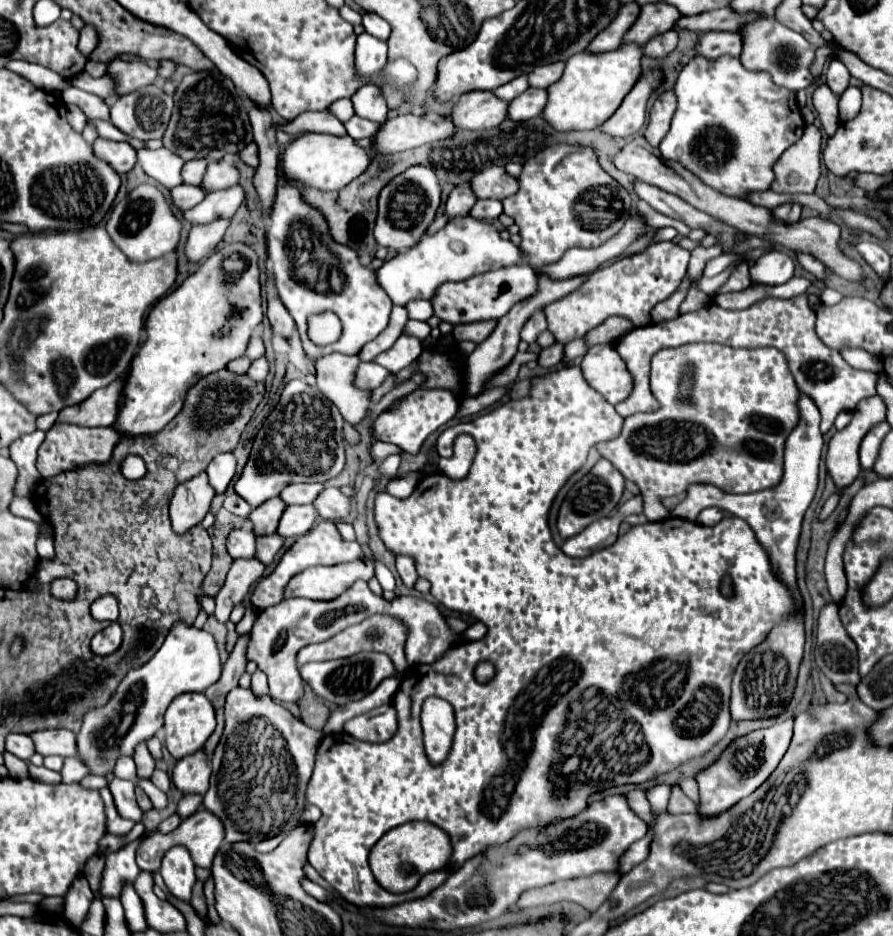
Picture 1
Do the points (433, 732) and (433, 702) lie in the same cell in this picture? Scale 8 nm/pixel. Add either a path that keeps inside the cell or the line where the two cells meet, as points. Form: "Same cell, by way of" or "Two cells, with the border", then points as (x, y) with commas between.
Same cell, by way of (432, 717)

